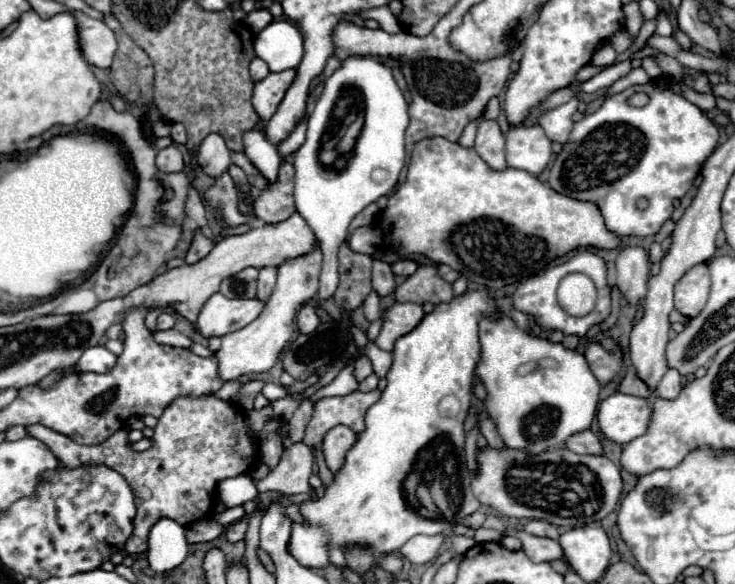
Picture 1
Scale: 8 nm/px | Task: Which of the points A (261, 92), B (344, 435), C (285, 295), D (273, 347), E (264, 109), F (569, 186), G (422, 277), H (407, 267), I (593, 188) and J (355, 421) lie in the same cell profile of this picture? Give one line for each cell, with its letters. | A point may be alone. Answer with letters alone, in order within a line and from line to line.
A E
B
C D
F I
G
H
J

